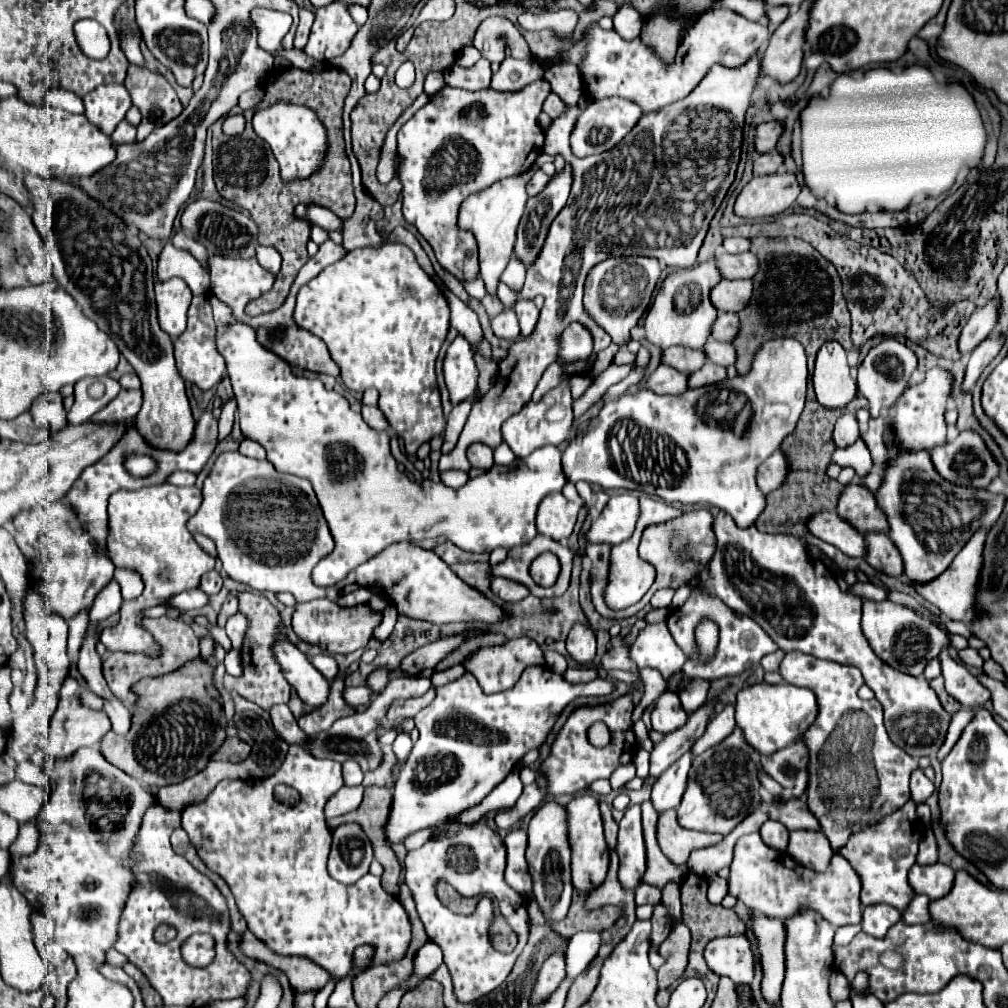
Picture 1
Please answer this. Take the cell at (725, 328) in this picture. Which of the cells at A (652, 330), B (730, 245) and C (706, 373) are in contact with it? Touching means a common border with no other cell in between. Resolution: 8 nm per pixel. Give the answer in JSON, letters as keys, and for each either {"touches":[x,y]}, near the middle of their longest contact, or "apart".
{"A":{"touches":[711,325]},"B":"apart","C":"apart"}

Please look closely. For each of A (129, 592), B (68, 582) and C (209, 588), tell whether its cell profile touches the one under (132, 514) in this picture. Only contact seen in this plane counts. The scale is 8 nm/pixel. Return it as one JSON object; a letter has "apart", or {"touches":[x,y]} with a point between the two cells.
{"A":{"touches":[139,576]},"B":{"touches":[109,558]},"C":{"touches":[202,576]}}

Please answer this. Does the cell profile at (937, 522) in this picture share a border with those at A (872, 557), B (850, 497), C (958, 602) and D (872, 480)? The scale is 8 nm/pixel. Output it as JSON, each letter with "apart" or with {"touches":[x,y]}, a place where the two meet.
{"A":{"touches":[898,552]},"B":{"touches":[882,511]},"C":{"touches":[952,560]},"D":{"touches":[881,481]}}

